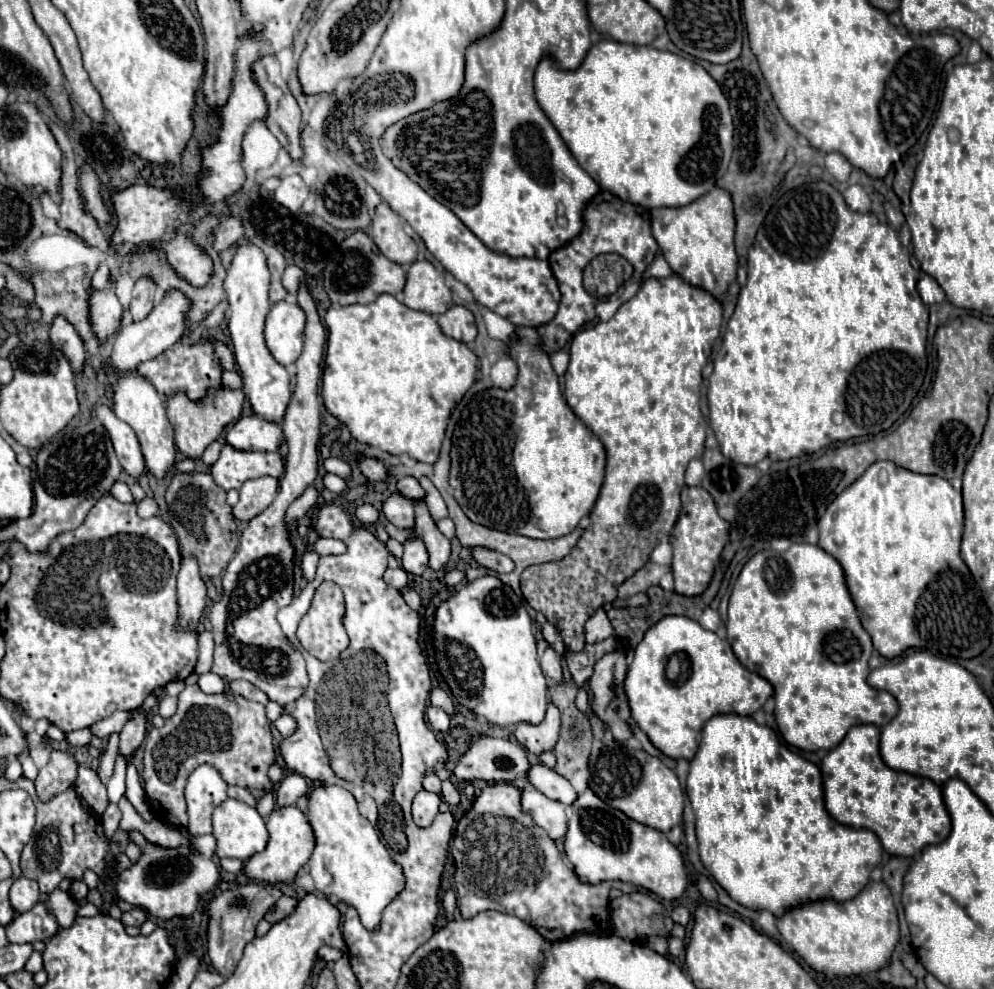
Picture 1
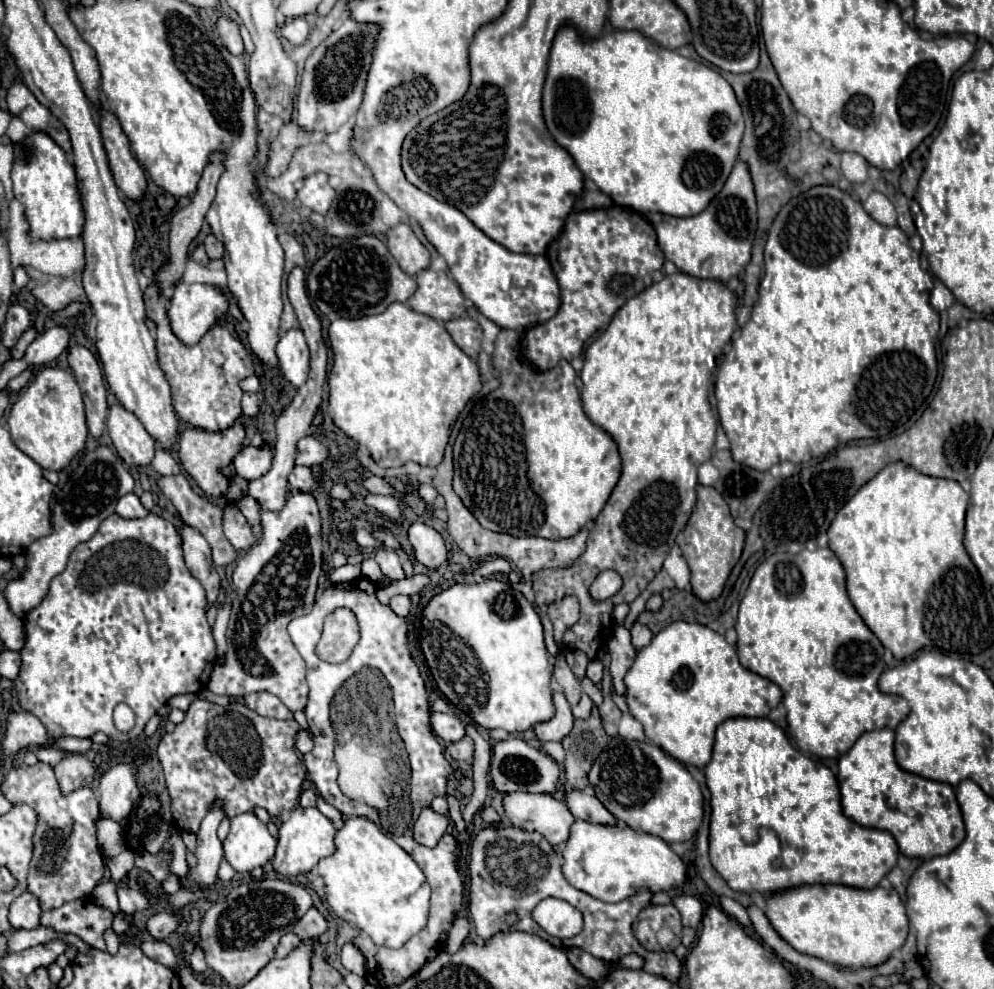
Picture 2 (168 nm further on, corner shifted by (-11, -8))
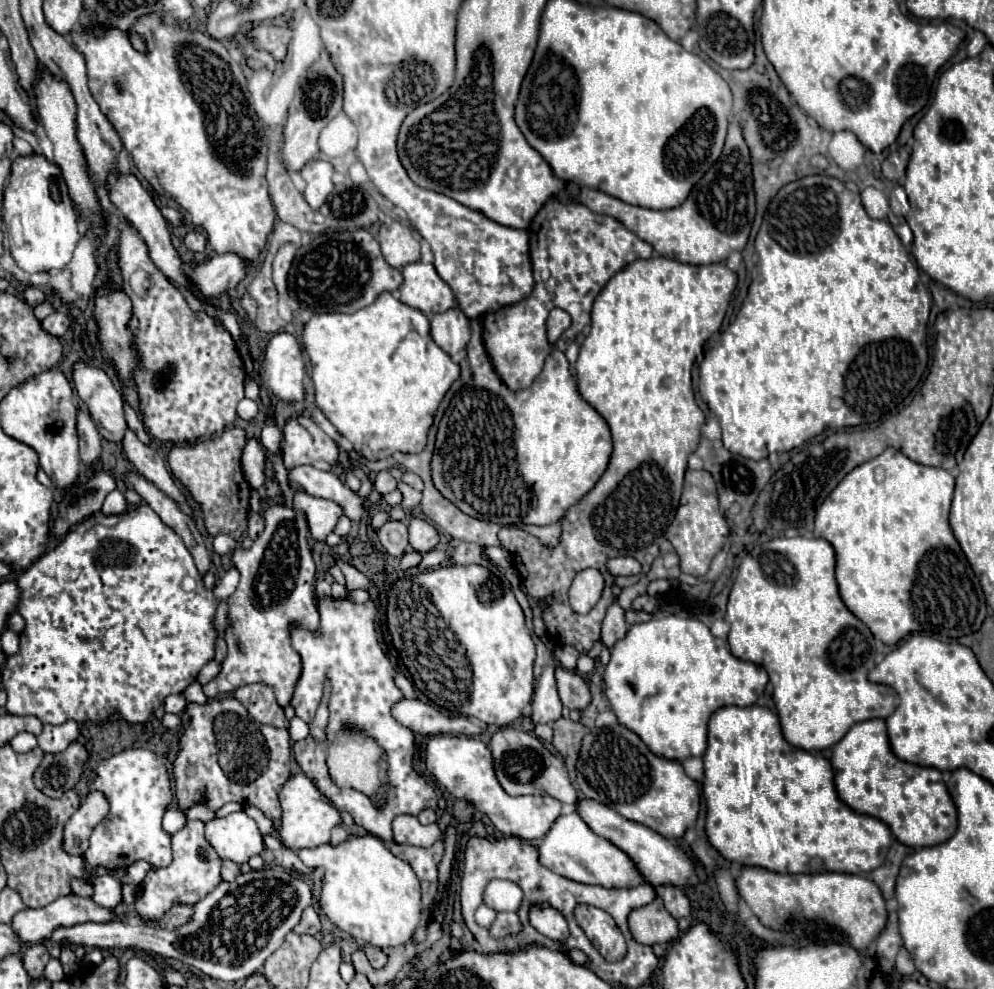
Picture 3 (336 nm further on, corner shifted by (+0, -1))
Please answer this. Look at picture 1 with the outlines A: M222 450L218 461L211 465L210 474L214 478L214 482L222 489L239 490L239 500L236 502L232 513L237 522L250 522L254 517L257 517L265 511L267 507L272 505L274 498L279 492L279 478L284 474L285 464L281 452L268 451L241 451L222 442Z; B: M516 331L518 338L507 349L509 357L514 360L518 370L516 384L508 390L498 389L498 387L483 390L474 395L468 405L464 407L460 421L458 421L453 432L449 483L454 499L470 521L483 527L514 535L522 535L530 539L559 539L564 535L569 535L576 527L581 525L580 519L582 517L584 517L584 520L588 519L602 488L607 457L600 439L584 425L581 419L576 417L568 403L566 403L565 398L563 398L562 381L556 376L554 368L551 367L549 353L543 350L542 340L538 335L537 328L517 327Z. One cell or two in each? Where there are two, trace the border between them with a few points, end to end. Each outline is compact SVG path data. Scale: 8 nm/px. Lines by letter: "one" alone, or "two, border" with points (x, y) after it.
A: two, border (278, 478), (271, 475), (250, 478), (238, 489)
B: one

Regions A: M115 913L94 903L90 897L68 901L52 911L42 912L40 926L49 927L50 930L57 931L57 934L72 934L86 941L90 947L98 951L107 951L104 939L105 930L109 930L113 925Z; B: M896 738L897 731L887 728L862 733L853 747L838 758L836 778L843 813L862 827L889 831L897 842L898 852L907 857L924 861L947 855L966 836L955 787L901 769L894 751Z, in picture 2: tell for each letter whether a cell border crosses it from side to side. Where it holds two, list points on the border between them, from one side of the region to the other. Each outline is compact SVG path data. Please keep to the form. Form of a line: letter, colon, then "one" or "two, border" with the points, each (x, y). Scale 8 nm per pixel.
A: one
B: one

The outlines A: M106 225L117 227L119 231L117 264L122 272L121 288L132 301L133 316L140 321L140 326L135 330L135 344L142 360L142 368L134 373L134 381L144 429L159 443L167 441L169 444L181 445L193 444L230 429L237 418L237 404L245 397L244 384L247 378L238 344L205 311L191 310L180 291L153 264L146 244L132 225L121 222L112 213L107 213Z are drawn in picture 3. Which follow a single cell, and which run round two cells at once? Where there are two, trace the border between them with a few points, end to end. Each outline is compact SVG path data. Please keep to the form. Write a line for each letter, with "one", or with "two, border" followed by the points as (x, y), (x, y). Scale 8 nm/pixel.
A: one

